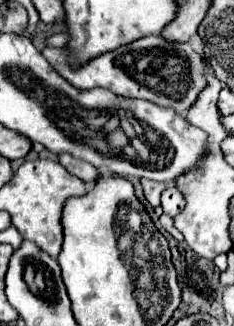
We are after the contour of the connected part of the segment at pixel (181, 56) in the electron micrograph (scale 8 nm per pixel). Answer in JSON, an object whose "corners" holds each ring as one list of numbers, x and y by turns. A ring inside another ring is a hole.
{"corners":[[160,35,142,37,116,51,104,53,78,69,70,67,66,49,46,47,42,51,42,55,48,59,48,63,52,63,54,69,58,69,58,73,64,79,70,79,70,83,78,89,104,87,122,97,144,99,144,101,150,101,160,107,170,107,178,113,186,113,188,107,192,107,196,103,202,87,206,87,204,57,198,51,194,51,190,43,166,41],[146,57,148,57,148,67,146,67],[146,71,148,71,148,77,146,77]]}

